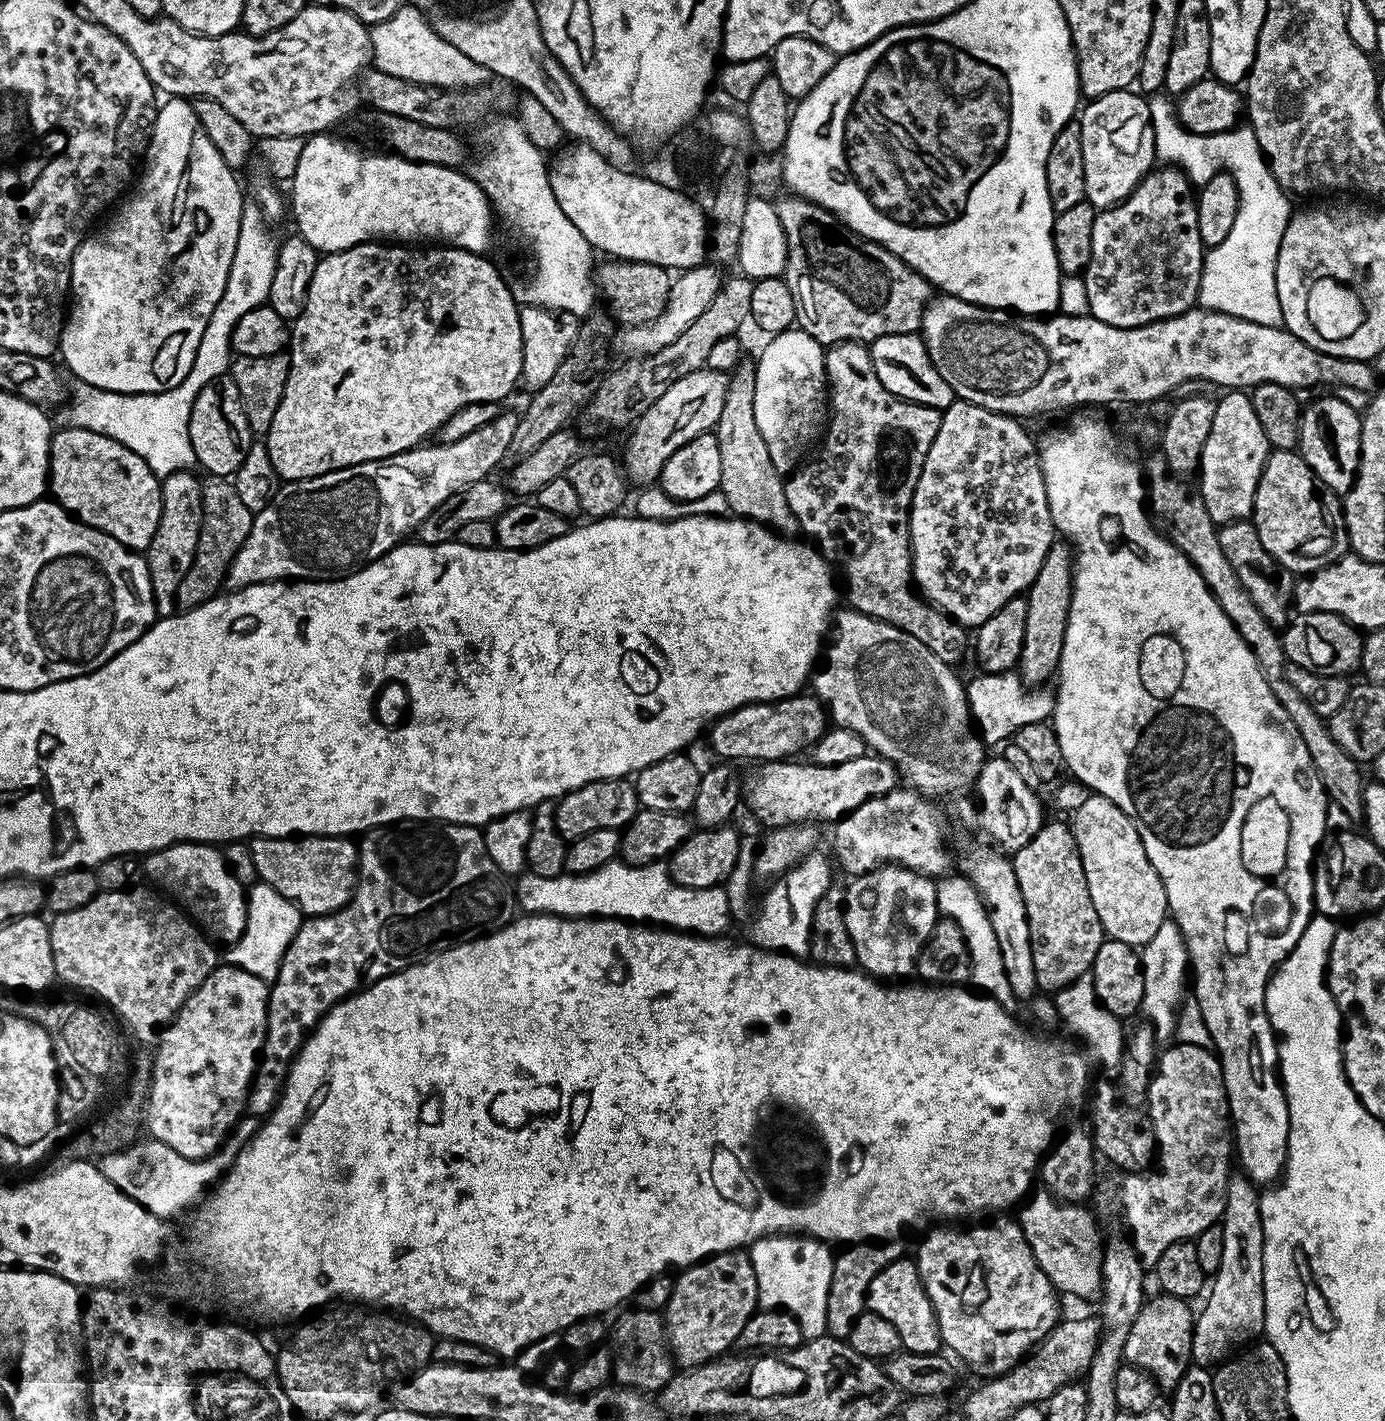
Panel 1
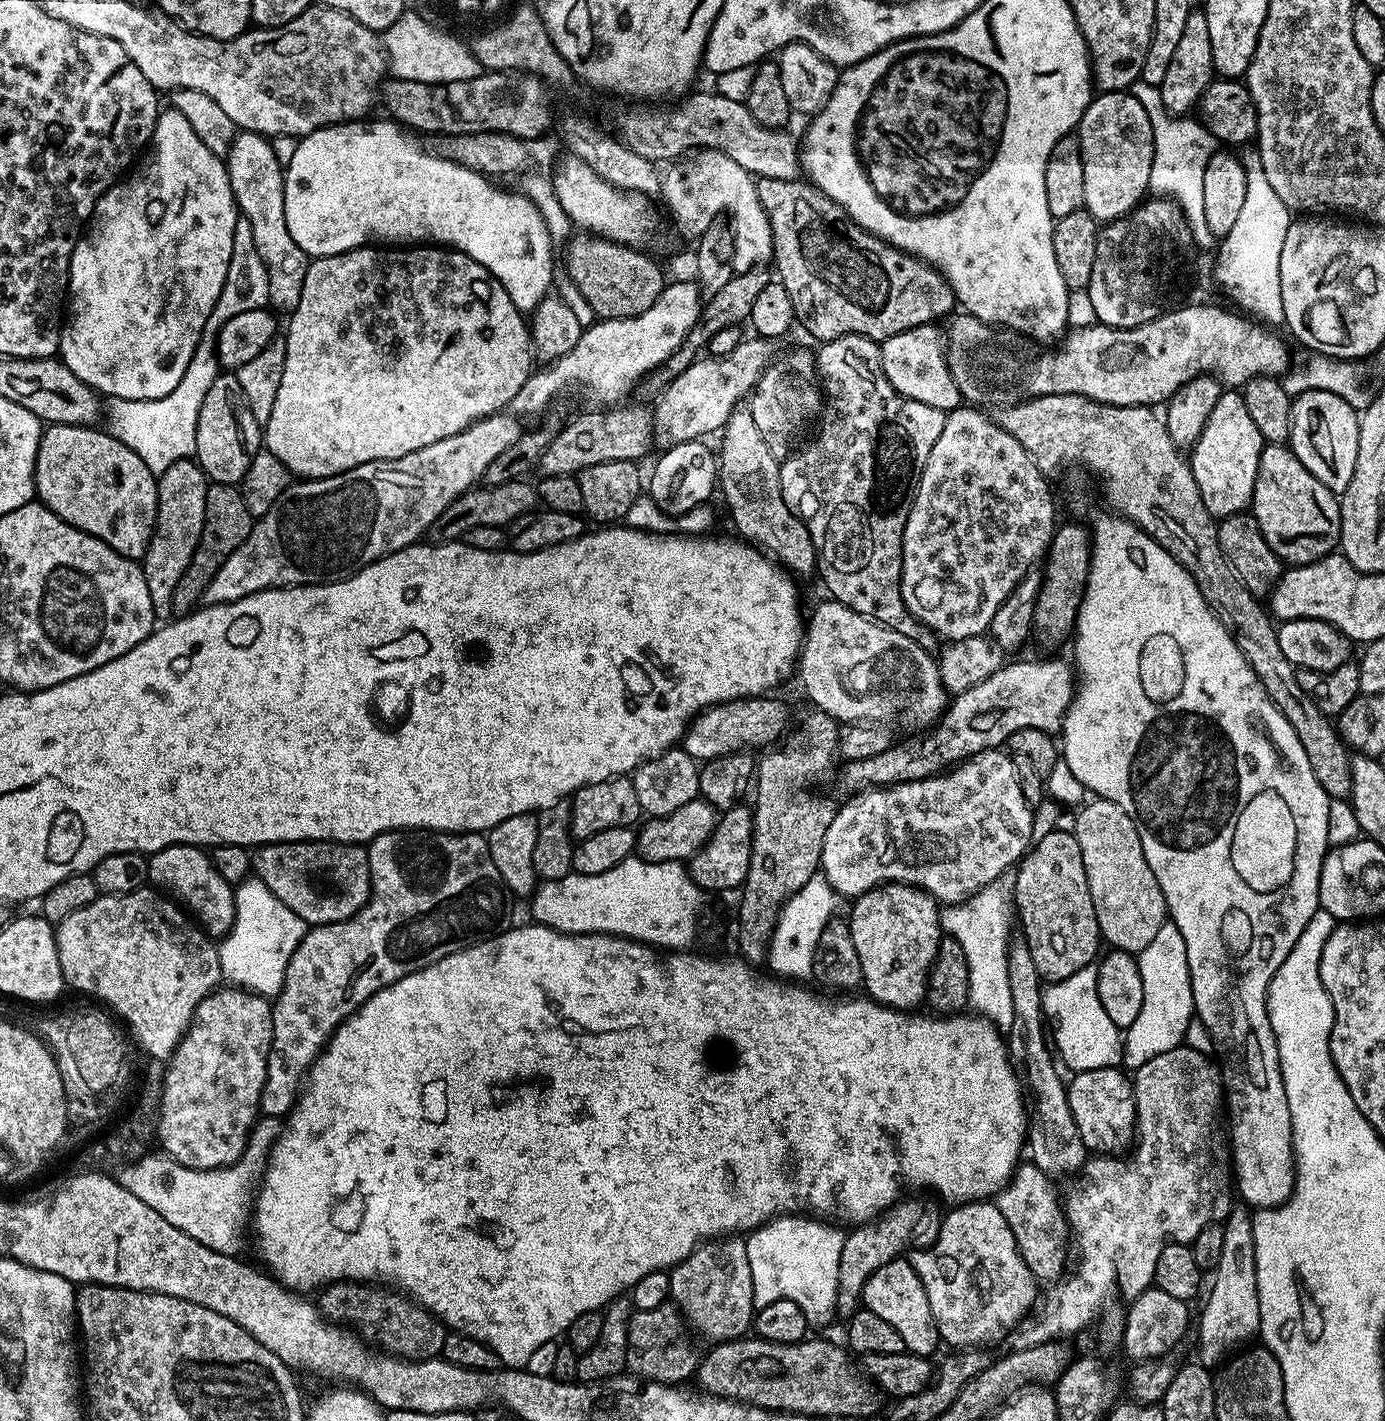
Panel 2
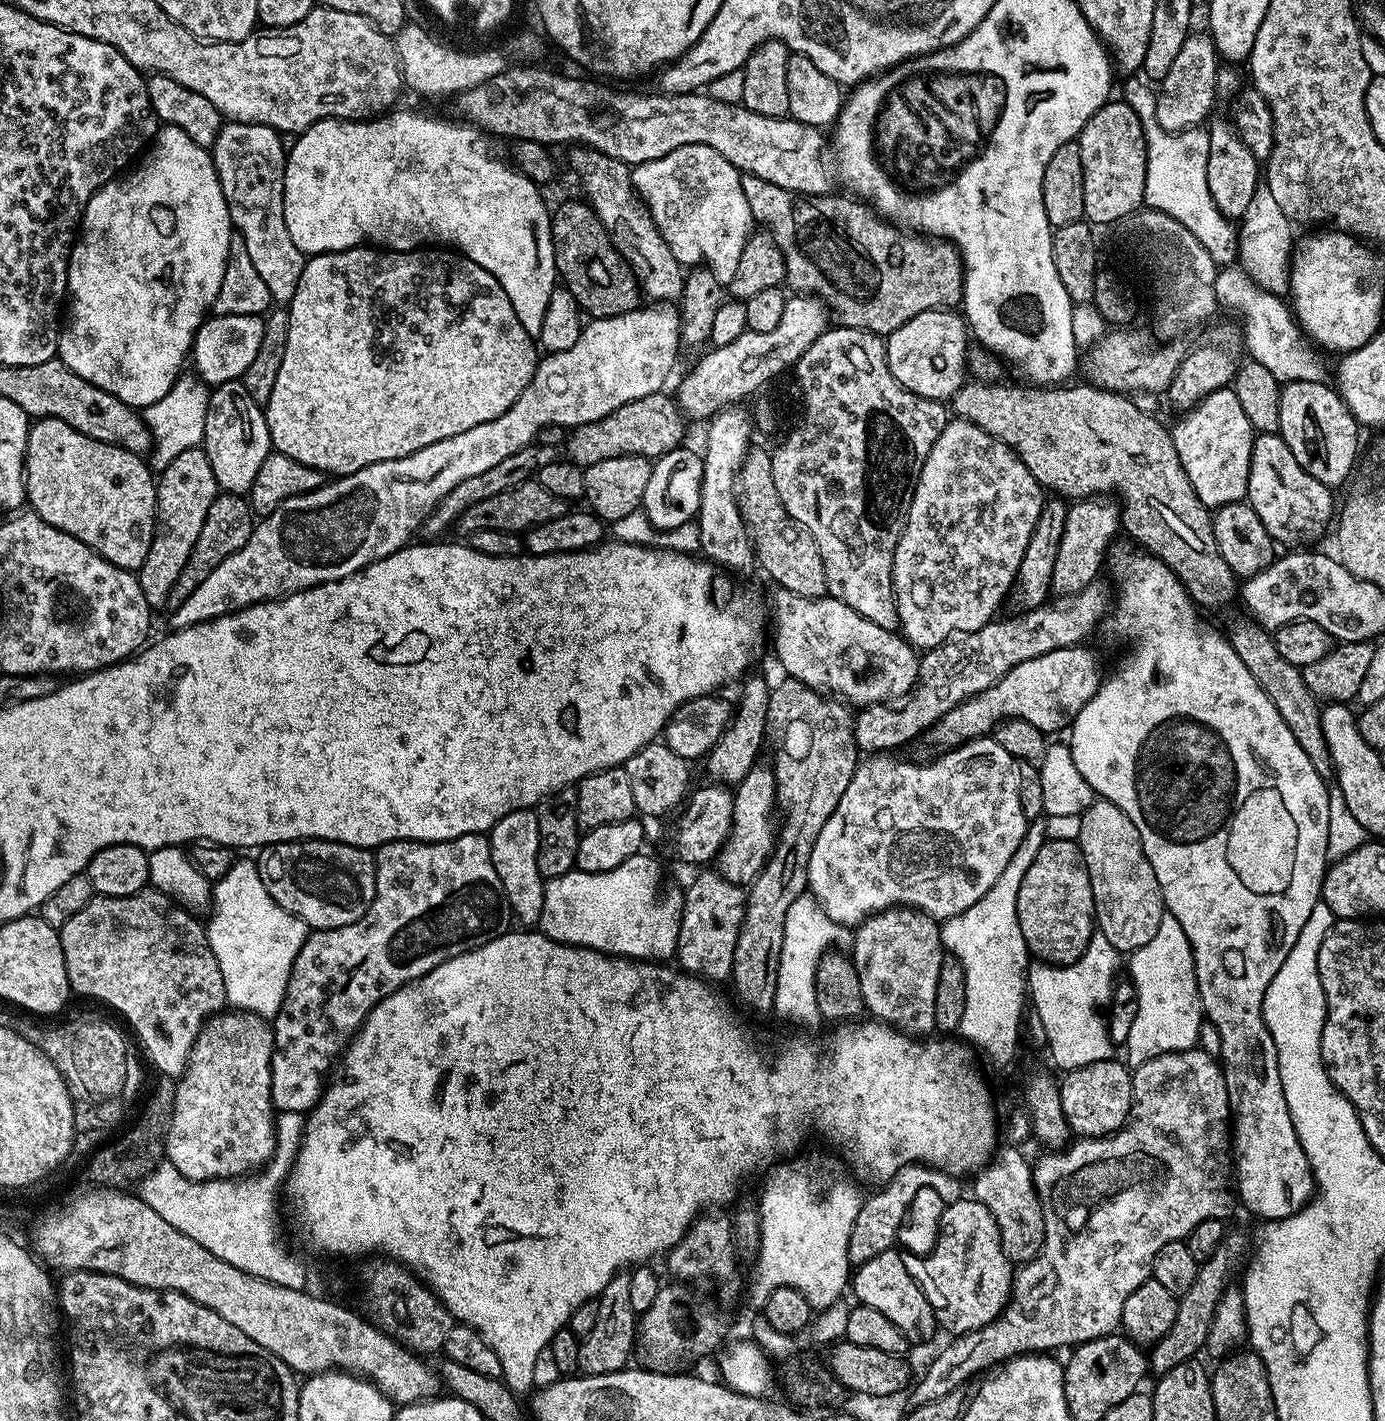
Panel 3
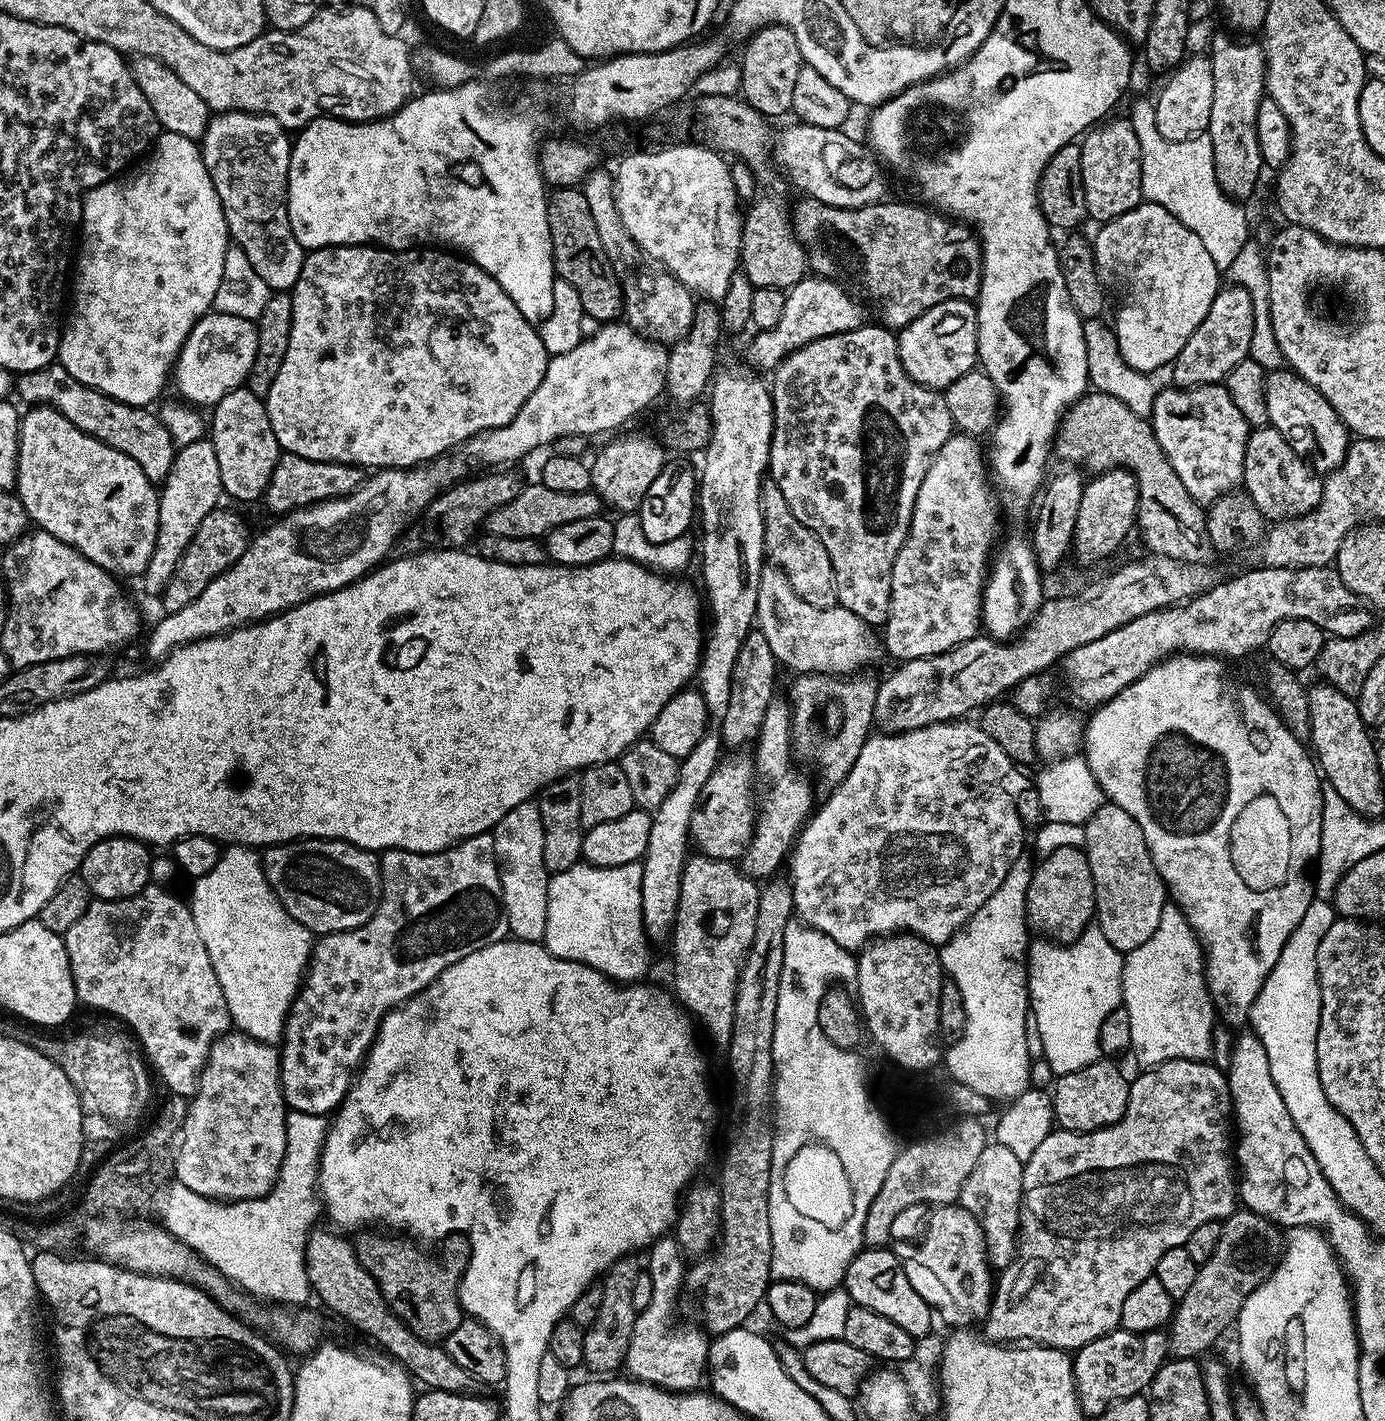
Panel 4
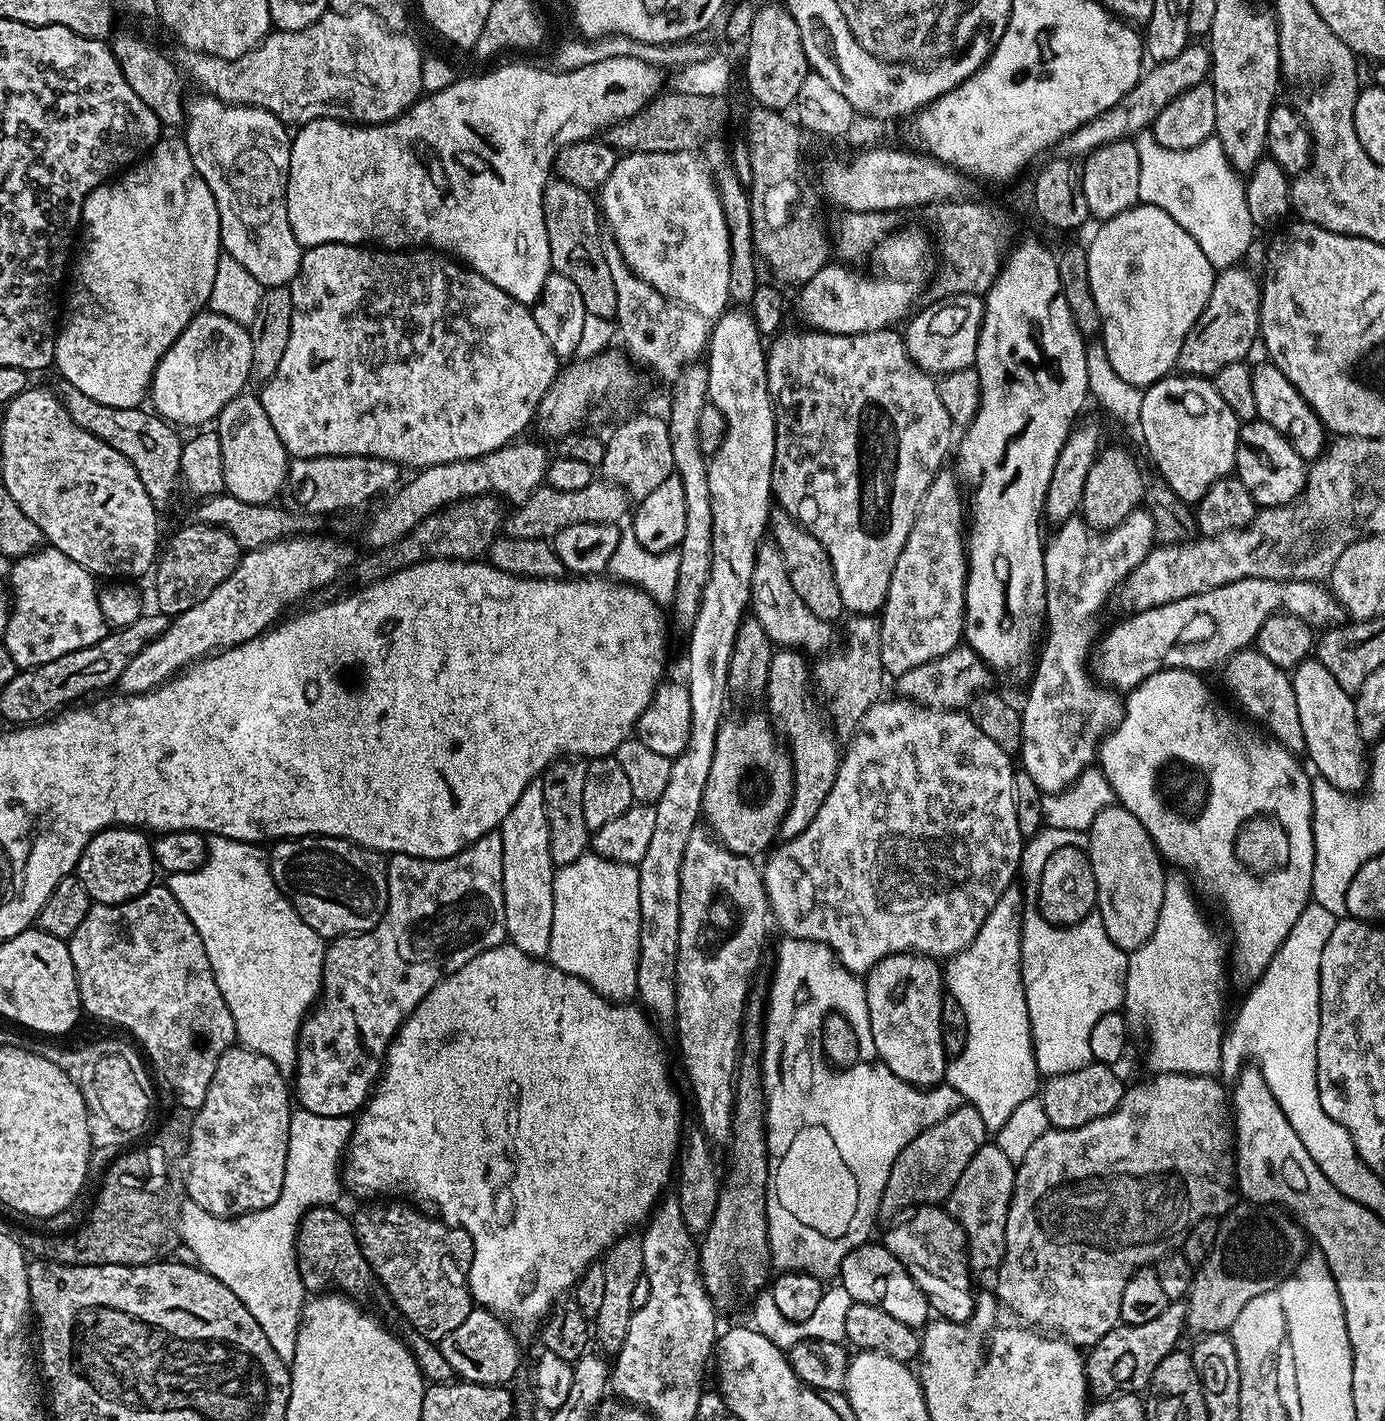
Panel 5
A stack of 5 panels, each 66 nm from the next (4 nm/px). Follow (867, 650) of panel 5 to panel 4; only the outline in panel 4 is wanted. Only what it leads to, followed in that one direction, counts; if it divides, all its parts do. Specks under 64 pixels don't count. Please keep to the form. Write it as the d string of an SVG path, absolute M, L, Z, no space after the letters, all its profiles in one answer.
M805 672L795 677L792 689L786 693L786 699L792 709L792 739L795 751L799 755L801 752L820 771L821 782L829 786L840 784L846 774L850 774L850 766L858 762L858 754L862 754L862 746L873 731L878 684L875 679L867 680L866 677L864 674L823 676L821 672Z

